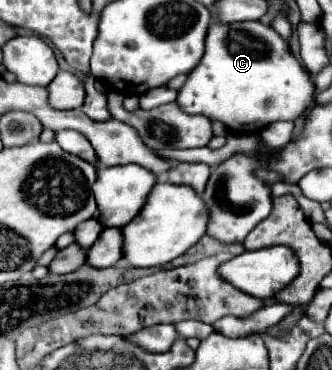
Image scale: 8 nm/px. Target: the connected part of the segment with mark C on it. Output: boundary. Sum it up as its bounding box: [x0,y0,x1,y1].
[177,21,315,133]

